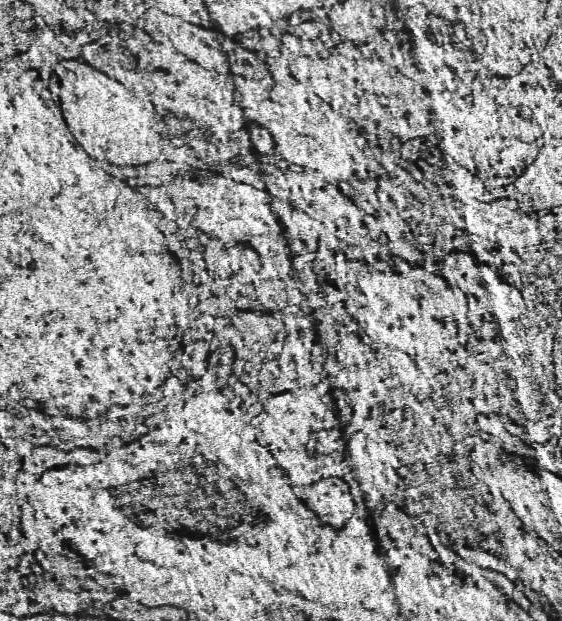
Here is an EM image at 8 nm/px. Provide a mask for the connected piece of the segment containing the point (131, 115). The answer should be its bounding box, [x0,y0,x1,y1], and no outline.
[60,60,162,166]

